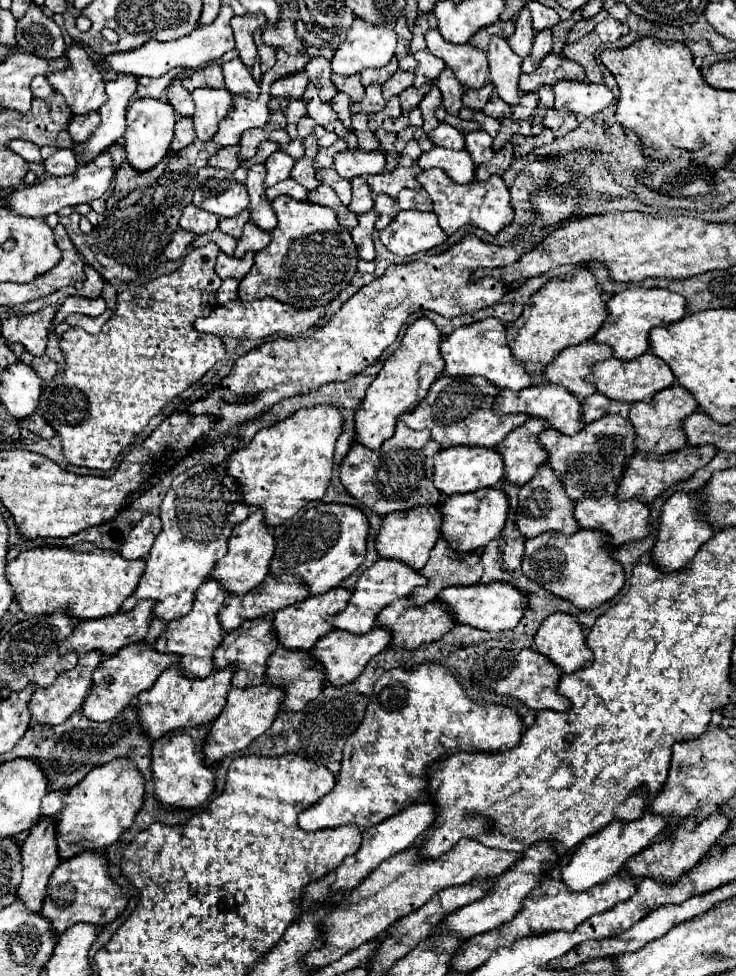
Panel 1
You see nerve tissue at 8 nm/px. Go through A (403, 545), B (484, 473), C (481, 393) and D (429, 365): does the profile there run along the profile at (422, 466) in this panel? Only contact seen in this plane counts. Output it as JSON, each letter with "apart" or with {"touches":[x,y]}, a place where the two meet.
{"A":{"touches":[412,508]},"B":{"touches":[433,474]},"C":{"touches":[420,430]},"D":{"touches":[382,444]}}

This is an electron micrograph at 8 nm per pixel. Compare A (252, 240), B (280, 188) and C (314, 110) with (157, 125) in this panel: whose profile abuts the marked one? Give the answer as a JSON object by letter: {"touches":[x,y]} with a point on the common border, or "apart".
{"A":"apart","B":"apart","C":"apart"}

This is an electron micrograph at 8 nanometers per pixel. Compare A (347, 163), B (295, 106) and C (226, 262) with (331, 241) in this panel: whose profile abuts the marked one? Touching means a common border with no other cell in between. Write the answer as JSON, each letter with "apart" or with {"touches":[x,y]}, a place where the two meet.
{"A":"apart","B":"apart","C":{"touches":[251,267]}}

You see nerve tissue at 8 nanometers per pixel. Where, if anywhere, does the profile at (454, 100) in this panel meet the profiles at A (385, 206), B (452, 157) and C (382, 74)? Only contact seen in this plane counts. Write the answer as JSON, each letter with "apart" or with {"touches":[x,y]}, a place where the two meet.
{"A":"apart","B":"apart","C":"apart"}

